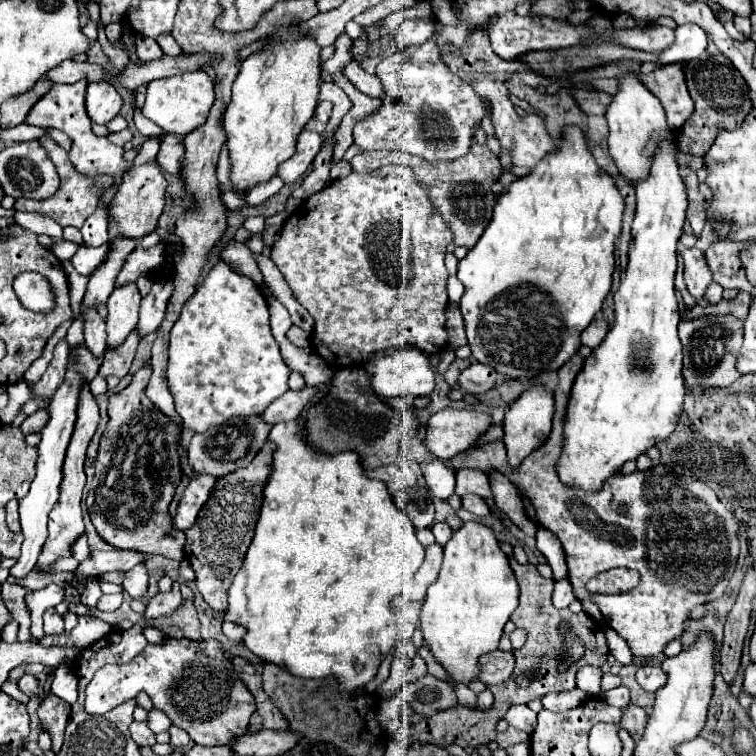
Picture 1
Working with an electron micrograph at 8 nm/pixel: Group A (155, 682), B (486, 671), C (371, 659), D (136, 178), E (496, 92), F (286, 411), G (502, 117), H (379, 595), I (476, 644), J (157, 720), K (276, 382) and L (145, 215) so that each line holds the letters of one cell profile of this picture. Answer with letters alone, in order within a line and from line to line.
A
B
C H
D L
E G
F
I
J
K

